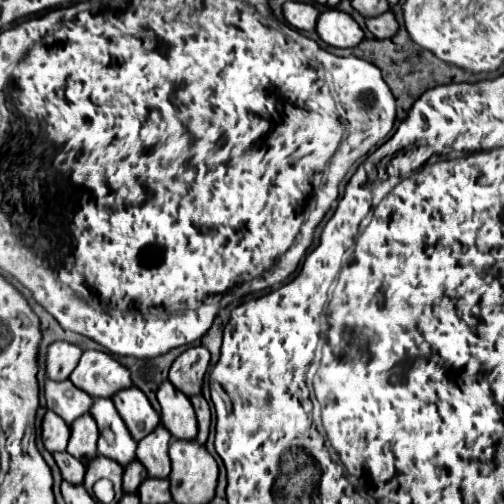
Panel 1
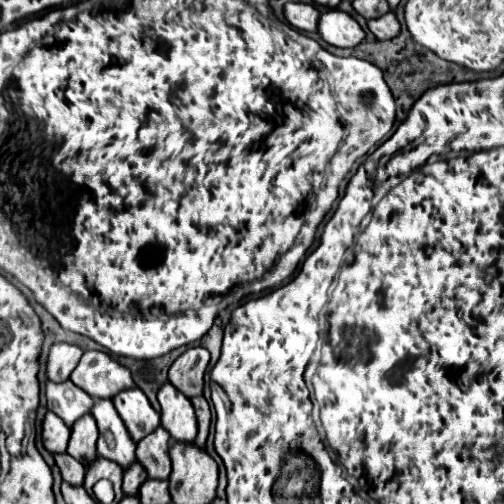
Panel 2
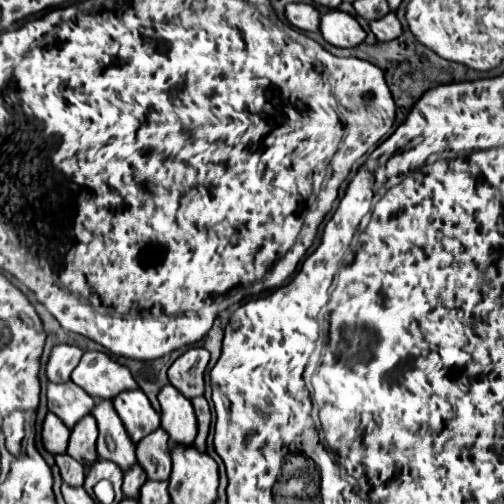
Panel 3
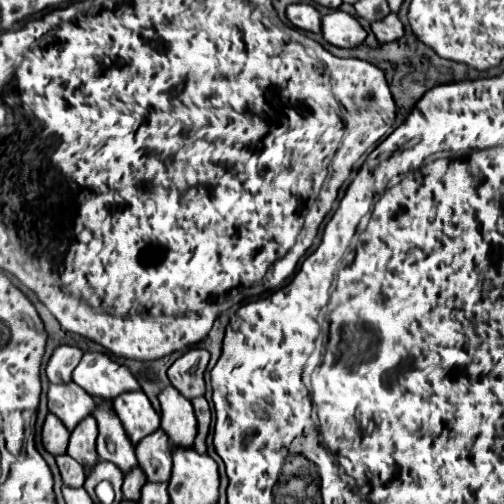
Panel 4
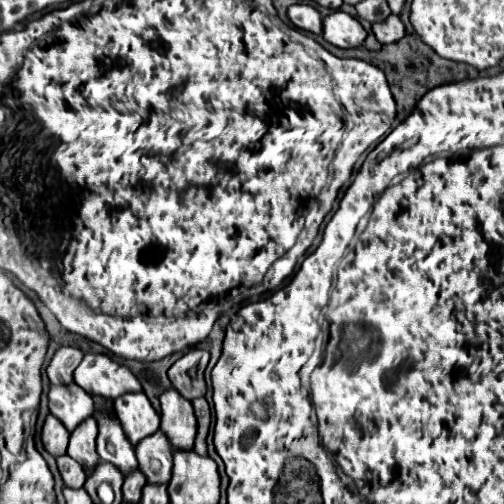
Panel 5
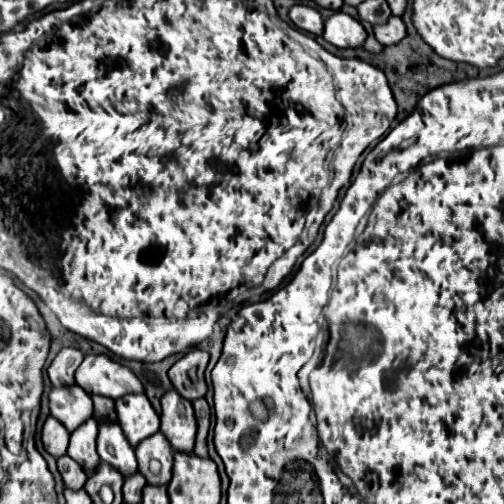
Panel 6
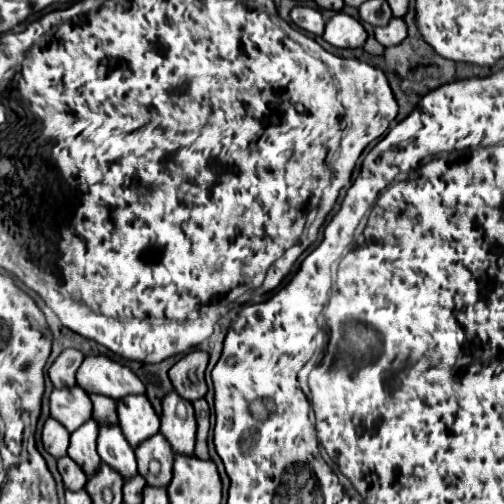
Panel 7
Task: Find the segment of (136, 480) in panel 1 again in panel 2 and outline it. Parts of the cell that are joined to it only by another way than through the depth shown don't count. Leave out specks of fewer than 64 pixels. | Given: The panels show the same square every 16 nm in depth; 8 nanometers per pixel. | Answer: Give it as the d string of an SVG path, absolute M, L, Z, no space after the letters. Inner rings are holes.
M140 462L130 464L130 466L124 470L124 486L122 486L124 494L134 494L134 496L136 496L140 484L142 484L146 478L148 478L148 474L144 472L144 466L142 466Z

